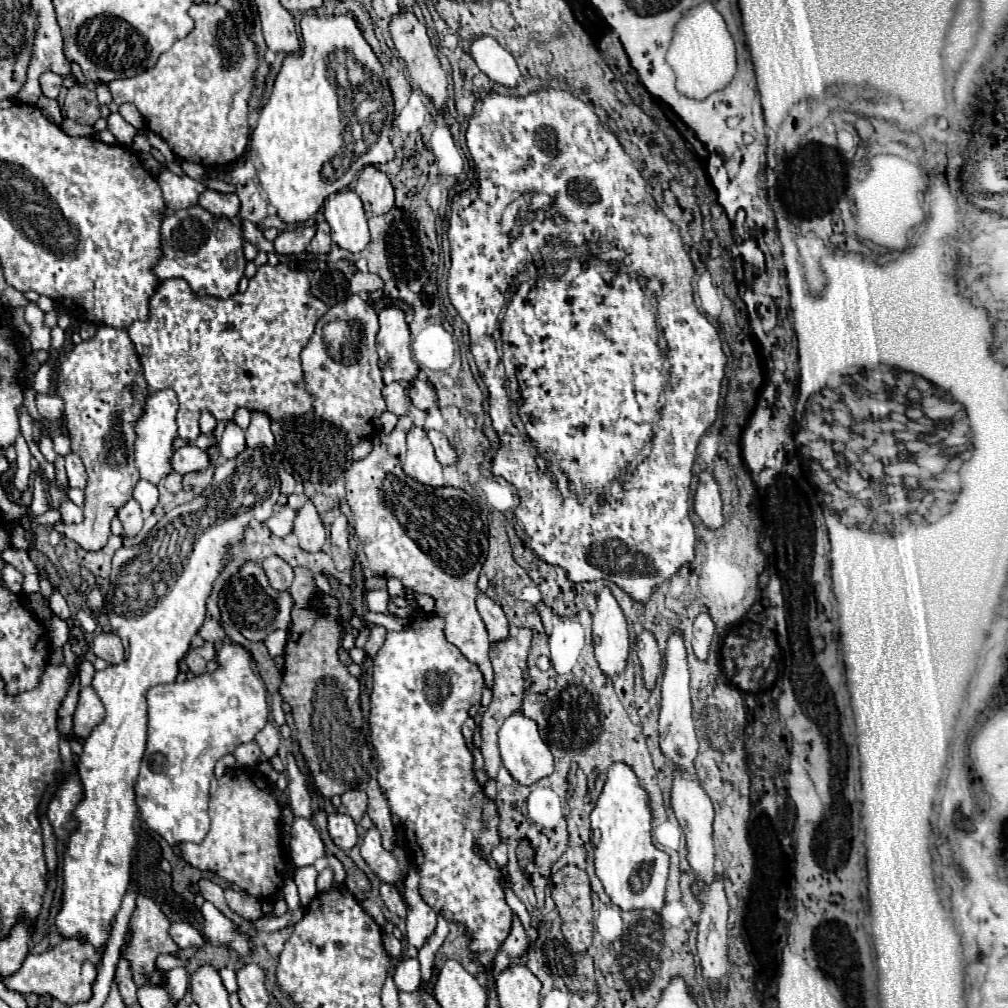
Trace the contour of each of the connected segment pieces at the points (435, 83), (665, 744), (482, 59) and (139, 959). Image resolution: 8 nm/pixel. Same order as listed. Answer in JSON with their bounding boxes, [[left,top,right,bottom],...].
[[391,12,447,110],[659,632,697,770],[471,36,521,88],[125,896,179,986]]

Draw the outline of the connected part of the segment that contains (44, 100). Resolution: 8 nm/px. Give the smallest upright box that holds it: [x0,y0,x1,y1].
[37,96,63,124]

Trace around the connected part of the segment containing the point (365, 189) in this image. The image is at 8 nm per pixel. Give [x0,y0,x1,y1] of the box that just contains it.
[353,166,393,214]

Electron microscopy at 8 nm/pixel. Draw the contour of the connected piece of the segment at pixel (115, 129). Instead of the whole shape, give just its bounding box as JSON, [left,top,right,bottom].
[109,114,139,146]

